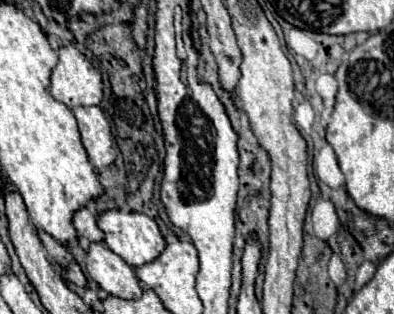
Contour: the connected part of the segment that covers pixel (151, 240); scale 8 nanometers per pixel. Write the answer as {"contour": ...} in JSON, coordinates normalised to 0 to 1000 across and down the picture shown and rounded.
{"contour":[[[272,669],[246,701],[251,726],[266,739],[272,783],[307,815],[327,847],[353,854],[363,841],[388,834],[419,796],[419,758],[388,694],[358,675],[312,675],[312,669]]]}

